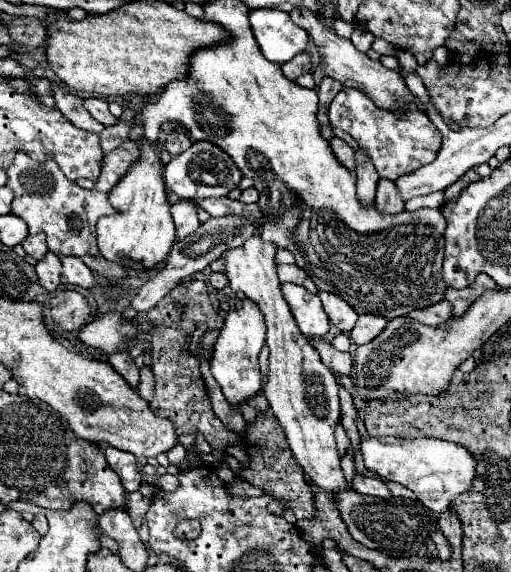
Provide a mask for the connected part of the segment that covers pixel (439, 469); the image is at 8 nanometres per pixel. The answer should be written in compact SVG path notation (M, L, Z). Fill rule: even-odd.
M363 437L359 443L363 463L369 471L395 481L411 489L417 499L431 509L435 515L441 515L449 501L469 489L473 483L475 461L469 451L457 443L447 443L441 439L393 439L393 437Z

